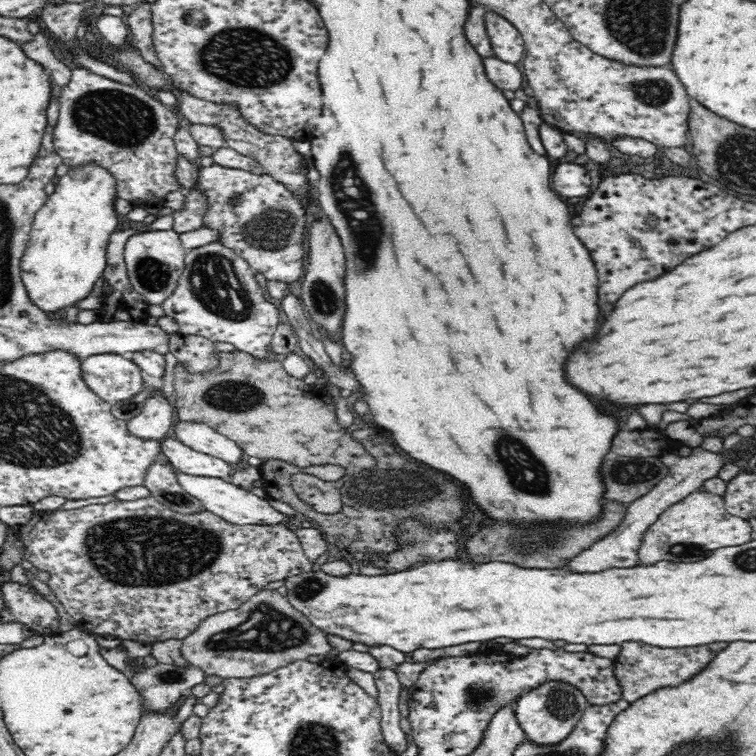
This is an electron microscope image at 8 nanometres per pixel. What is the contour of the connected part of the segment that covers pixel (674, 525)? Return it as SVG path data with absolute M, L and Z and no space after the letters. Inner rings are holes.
M694 491L660 514L658 522L648 527L638 548L638 556L644 564L656 564L660 560L698 562L722 546L751 545L751 532L752 527L746 519L726 510L723 497L708 491Z

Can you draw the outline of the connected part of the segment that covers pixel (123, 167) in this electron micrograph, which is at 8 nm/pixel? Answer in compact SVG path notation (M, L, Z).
M76 67L71 69L72 75L70 82L66 86L62 86L59 89L59 114L56 124L53 126L53 143L55 147L55 152L64 159L64 164L62 167L57 169L57 175L59 177L65 176L66 172L69 170L69 167L82 167L83 165L88 165L89 163L96 163L100 167L106 169L114 179L116 179L116 192L117 196L121 199L124 199L132 204L133 207L154 207L163 205L165 199L167 198L166 194L168 192L174 192L180 190L180 183L177 182L176 177L176 164L179 158L175 143L174 136L176 130L178 130L178 116L172 110L169 110L167 106L160 103L156 97L148 95L144 92L142 87L134 87L120 82L114 81L114 79L106 78L104 76L94 73L90 69L84 69L84 67Z

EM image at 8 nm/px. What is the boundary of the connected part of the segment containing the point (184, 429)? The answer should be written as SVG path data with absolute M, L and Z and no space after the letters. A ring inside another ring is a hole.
M176 421L171 436L198 452L221 458L234 468L240 458L247 460L245 452L233 440L216 432L206 423Z

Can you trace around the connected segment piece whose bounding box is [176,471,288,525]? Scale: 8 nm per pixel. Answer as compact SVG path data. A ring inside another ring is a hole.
M176 472L176 478L186 494L196 497L204 505L205 510L209 510L220 516L225 521L237 525L255 525L287 523L288 517L282 512L274 509L267 499L260 498L246 489L240 488L223 478L192 476L183 472Z

